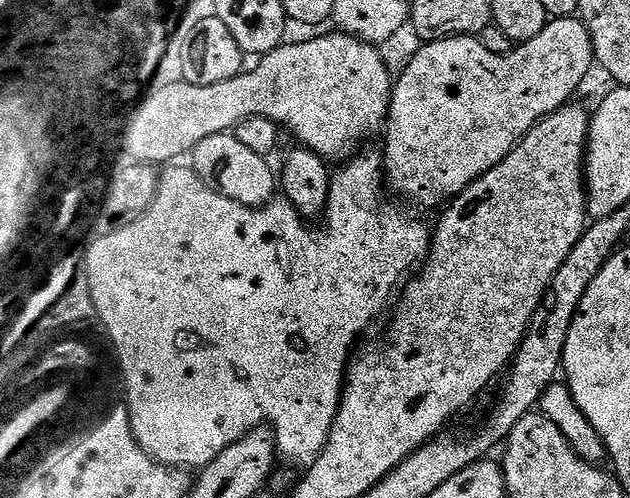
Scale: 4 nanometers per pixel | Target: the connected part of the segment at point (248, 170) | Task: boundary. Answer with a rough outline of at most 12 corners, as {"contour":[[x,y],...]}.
{"contour":[[232,133],[204,138],[193,170],[221,196],[263,207],[277,193],[269,161]]}

